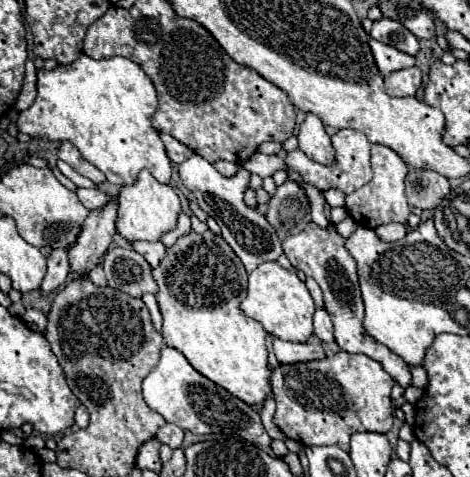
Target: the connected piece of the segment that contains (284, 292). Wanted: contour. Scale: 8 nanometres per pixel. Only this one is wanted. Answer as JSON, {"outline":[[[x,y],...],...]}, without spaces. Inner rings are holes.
{"outline":[[[277,262],[259,264],[249,274],[249,294],[241,302],[241,310],[249,318],[257,320],[275,338],[289,342],[307,342],[313,334],[313,312],[315,312],[313,298],[305,282],[301,282],[297,274],[281,268]]]}

